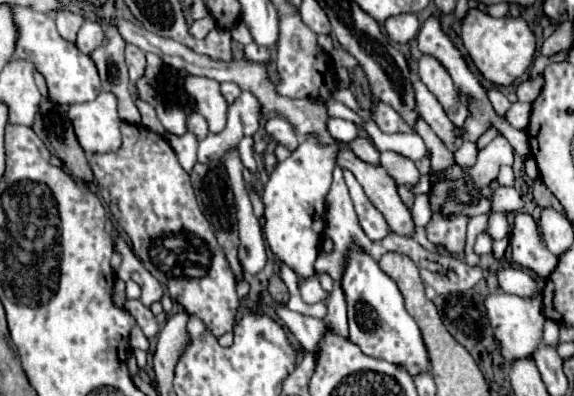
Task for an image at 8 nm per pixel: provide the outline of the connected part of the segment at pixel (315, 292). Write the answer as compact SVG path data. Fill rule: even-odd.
M318 272L312 278L308 278L308 282L300 284L300 294L302 294L302 300L306 304L324 302L328 298L328 292L324 292L322 286L320 286L320 282L318 282Z

